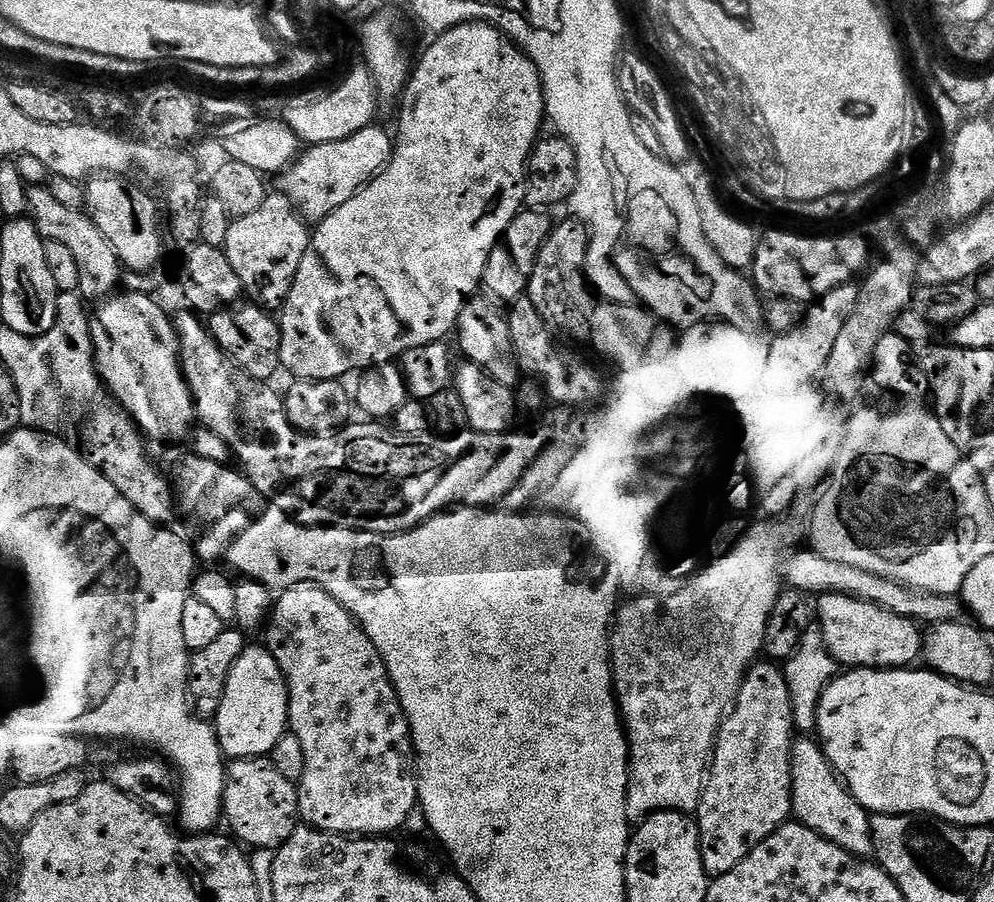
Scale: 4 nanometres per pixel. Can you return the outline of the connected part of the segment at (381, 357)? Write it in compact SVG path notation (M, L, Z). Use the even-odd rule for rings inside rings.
M487 22L459 24L439 33L433 40L436 41L425 50L420 65L411 69L408 82L399 97L400 133L395 133L388 164L379 176L374 177L360 192L356 192L354 198L338 206L338 210L334 210L315 225L308 253L302 258L298 274L290 286L290 294L279 309L280 362L283 371L288 371L296 380L340 380L351 372L359 373L378 364L399 361L400 356L414 346L443 341L444 335L447 332L449 335L455 329L464 305L477 295L478 289L483 285L486 262L493 248L500 243L504 231L521 211L522 200L518 193L526 179L528 157L532 155L532 149L541 135L540 123L545 123L546 120L544 87L534 62L495 24Z

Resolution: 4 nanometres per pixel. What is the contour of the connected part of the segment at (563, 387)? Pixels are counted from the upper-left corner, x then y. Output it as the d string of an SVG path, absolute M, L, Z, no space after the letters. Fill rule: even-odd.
M526 294L511 301L506 319L510 326L510 338L514 342L516 362L529 377L535 378L542 385L547 399L556 406L588 406L600 392L600 376L580 356L567 352L552 337L553 329L549 321L541 316L532 305L532 299ZM550 328L550 329L548 329ZM552 400L553 401L552 401ZM592 400L592 401L591 401Z

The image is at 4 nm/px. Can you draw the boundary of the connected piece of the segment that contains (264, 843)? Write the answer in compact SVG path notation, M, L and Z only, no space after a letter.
M248 756L244 760L232 760L224 774L224 807L223 819L232 827L231 835L241 845L252 848L280 848L294 834L300 820L300 794L297 785L291 784L282 774L278 774L278 766L268 756Z

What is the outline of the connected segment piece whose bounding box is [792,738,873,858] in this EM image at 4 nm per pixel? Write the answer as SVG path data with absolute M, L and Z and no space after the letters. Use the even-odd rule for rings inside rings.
M812 738L800 739L792 745L792 816L822 838L834 842L834 846L842 846L842 850L852 856L871 857L872 821L869 812L853 798L844 781L828 765L819 743Z

